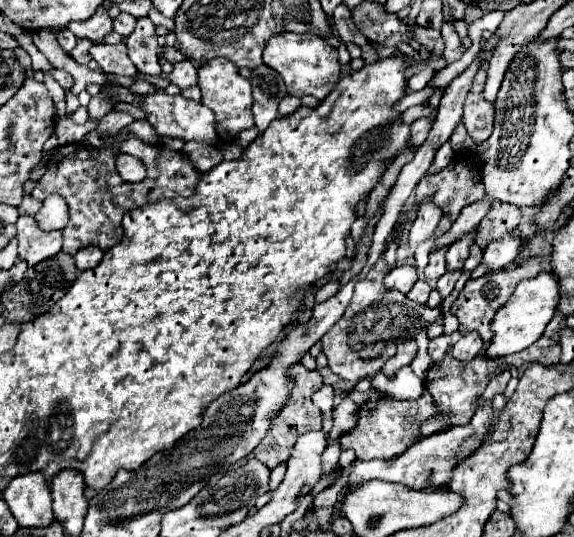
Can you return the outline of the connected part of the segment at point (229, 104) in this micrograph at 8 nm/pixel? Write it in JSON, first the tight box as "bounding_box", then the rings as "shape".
{"bounding_box":[198,59,254,139],"shape":[[[210,59],[198,69],[198,87],[202,91],[202,103],[216,115],[216,131],[222,139],[234,139],[240,131],[254,127],[252,117],[252,87],[250,81],[238,73],[238,67],[230,59]]]}

